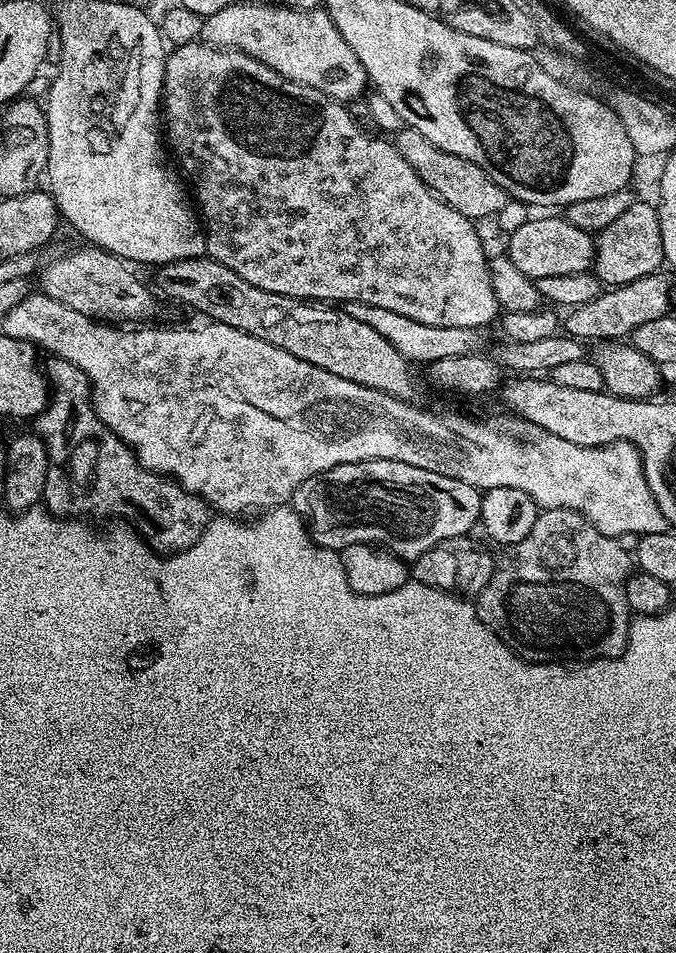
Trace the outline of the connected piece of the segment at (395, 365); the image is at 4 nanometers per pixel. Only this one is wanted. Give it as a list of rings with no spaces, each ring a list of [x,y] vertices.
[[[205,254],[198,258],[182,258],[178,262],[159,265],[156,280],[160,288],[172,300],[201,312],[201,317],[209,321],[234,326],[254,338],[262,338],[270,342],[270,346],[278,346],[278,350],[286,350],[286,354],[294,354],[294,358],[302,358],[304,362],[310,362],[322,370],[330,370],[330,374],[338,374],[338,378],[346,378],[346,382],[358,382],[362,386],[370,386],[374,390],[382,390],[391,396],[397,396],[400,400],[411,401],[416,392],[416,376],[413,365],[382,338],[382,334],[358,318],[350,318],[343,307],[325,306],[320,302],[295,300],[282,294],[270,294],[270,290],[258,290],[258,286],[250,286],[246,278],[238,278],[230,266],[222,266],[222,262],[213,260]]]

